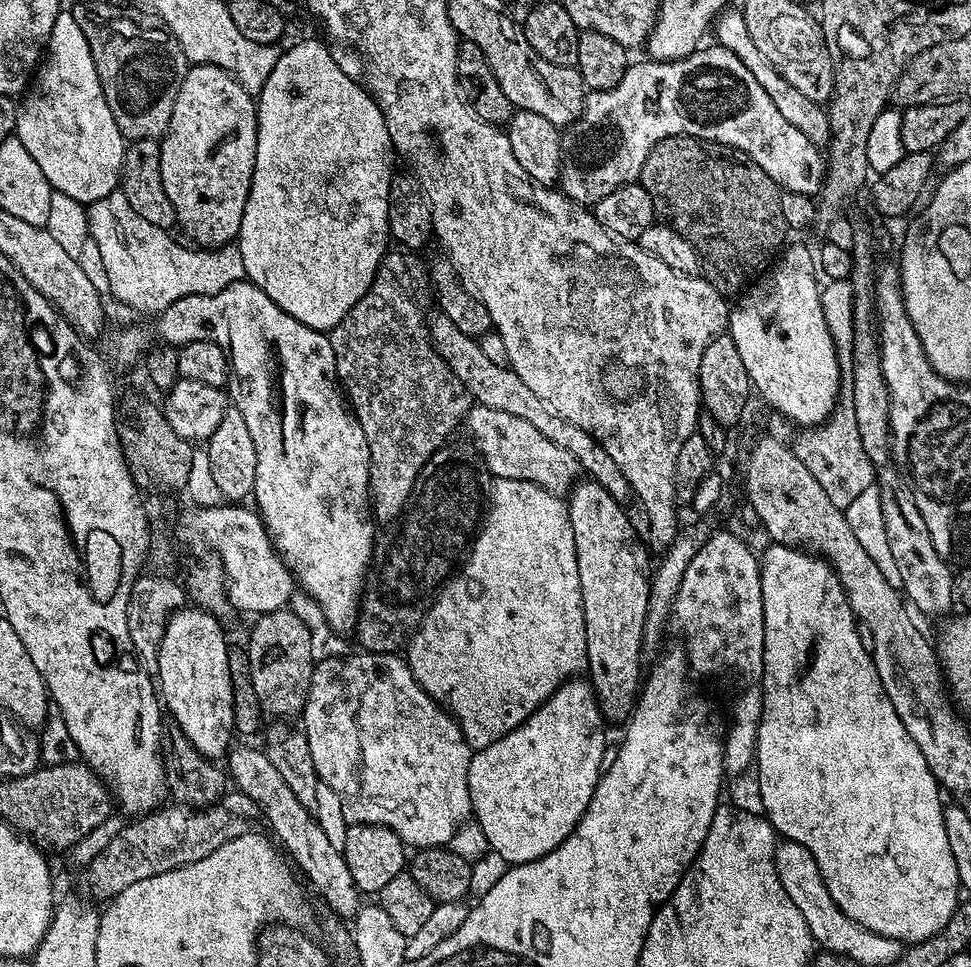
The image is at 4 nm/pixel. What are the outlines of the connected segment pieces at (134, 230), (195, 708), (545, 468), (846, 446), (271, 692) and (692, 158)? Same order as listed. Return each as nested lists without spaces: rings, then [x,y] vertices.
[[[119,190],[106,194],[106,198],[98,198],[98,202],[87,205],[89,237],[98,246],[102,253],[102,266],[106,270],[107,291],[116,299],[133,308],[137,314],[153,312],[159,314],[166,310],[178,298],[186,298],[194,294],[209,296],[226,290],[226,286],[236,284],[245,279],[244,267],[242,266],[242,254],[239,247],[221,246],[215,250],[197,250],[195,247],[183,248],[172,237],[173,233],[167,228],[150,226],[146,218],[140,217],[126,202],[126,194]]]
[[[185,606],[168,619],[166,630],[158,650],[158,692],[162,697],[163,707],[171,719],[180,727],[182,734],[208,760],[219,761],[229,751],[234,737],[234,694],[230,686],[230,662],[228,649],[230,641],[224,637],[224,628],[213,613],[199,606]]]
[[[481,404],[469,408],[466,419],[468,432],[476,439],[475,451],[483,467],[493,472],[493,477],[534,482],[542,486],[542,490],[550,490],[550,494],[561,498],[567,497],[572,491],[572,485],[578,480],[578,465],[574,454],[561,450],[556,443],[550,442],[550,438],[542,438],[542,433],[534,430],[530,422],[514,418],[514,414],[506,414],[502,410],[490,410]]]
[[[851,279],[829,280],[820,289],[820,301],[822,302],[822,318],[826,318],[826,326],[830,338],[836,347],[836,357],[840,363],[840,399],[831,416],[819,426],[809,427],[800,436],[800,441],[794,444],[796,457],[818,478],[818,486],[826,490],[826,498],[834,502],[834,506],[848,508],[862,490],[873,487],[877,479],[877,469],[873,468],[866,450],[862,450],[862,438],[858,438],[858,417],[854,414],[854,290],[852,289]]]
[[[285,606],[274,610],[273,612],[261,612],[255,617],[256,625],[252,628],[252,633],[248,636],[246,647],[248,650],[248,657],[250,658],[250,678],[254,678],[254,690],[258,693],[258,702],[265,713],[272,718],[288,718],[284,716],[299,717],[304,711],[304,704],[308,700],[308,691],[310,690],[310,682],[312,681],[312,669],[314,667],[314,659],[312,660],[312,632],[308,629],[308,624],[296,612],[291,612],[291,607]]]
[[[697,136],[662,138],[662,142],[658,142],[654,146],[654,150],[650,150],[650,154],[646,154],[646,162],[642,162],[638,183],[646,190],[646,194],[650,194],[650,202],[654,202],[657,217],[674,230],[678,230],[678,234],[682,234],[682,238],[686,238],[686,242],[690,242],[690,246],[694,246],[701,261],[707,265],[706,278],[720,292],[731,294],[731,292],[737,291],[736,293],[739,293],[761,271],[759,268],[771,258],[772,252],[779,253],[785,243],[784,232],[787,233],[789,227],[786,218],[782,218],[782,189],[780,185],[774,182],[774,178],[770,178],[770,174],[766,174],[766,170],[762,170],[762,166],[755,164],[745,152],[739,152],[736,148],[727,148],[725,144],[715,144],[713,140],[699,140]]]

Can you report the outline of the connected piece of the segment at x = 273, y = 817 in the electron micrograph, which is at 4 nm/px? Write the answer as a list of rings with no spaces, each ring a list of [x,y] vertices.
[[[233,747],[226,756],[226,761],[228,760],[226,772],[231,783],[232,780],[236,783],[233,784],[235,791],[255,800],[266,824],[268,820],[269,826],[276,831],[275,839],[294,861],[295,867],[301,873],[306,872],[313,884],[318,886],[319,892],[333,911],[332,914],[344,920],[353,919],[362,903],[362,894],[357,890],[354,878],[351,877],[343,851],[331,845],[315,815],[309,808],[302,806],[298,798],[294,798],[290,786],[286,786],[282,774],[278,774],[278,770],[274,767],[274,762],[270,762],[267,751],[260,749],[259,752],[256,748],[235,748]]]

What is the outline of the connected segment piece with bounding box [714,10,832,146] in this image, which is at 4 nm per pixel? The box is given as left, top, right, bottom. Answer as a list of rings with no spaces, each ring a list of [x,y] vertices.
[[[725,10],[716,17],[714,21],[715,43],[721,48],[730,50],[730,54],[738,54],[738,58],[742,58],[742,66],[746,66],[746,70],[750,70],[750,74],[754,74],[754,78],[758,78],[758,86],[762,86],[762,90],[766,90],[766,94],[770,94],[774,106],[778,106],[782,118],[786,118],[786,122],[790,122],[790,126],[798,126],[798,130],[802,130],[802,134],[806,134],[806,138],[810,138],[812,144],[827,145],[832,136],[825,105],[816,104],[810,98],[806,98],[806,94],[798,94],[798,90],[794,90],[794,86],[790,86],[790,82],[786,82],[786,78],[782,78],[782,74],[778,74],[778,70],[774,70],[774,66],[770,66],[766,54],[762,54],[762,50],[758,50],[754,38],[750,38],[750,34],[746,30],[746,18],[743,11],[732,11]]]

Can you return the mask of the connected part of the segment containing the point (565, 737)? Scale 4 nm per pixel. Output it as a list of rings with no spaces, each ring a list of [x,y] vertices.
[[[573,678],[564,683],[534,715],[526,717],[518,727],[510,730],[510,734],[498,738],[498,742],[490,746],[473,751],[468,771],[472,816],[475,823],[482,826],[489,849],[502,854],[508,865],[541,860],[576,829],[586,806],[590,806],[590,798],[602,775],[604,727],[606,721],[600,714],[600,703],[596,701],[591,683],[584,678]]]

